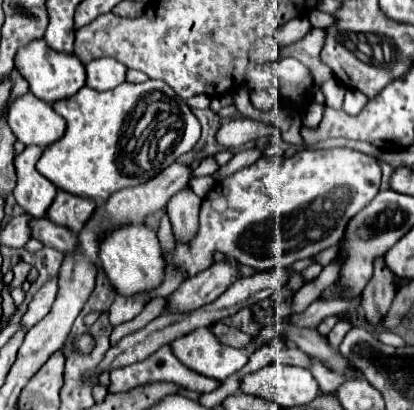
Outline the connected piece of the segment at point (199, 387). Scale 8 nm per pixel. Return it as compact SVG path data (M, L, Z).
M164 346L142 362L112 370L108 392L126 392L150 382L172 382L200 394L214 392L220 386L218 380L210 380L180 364L180 360L176 360L176 356L172 354L172 348Z

